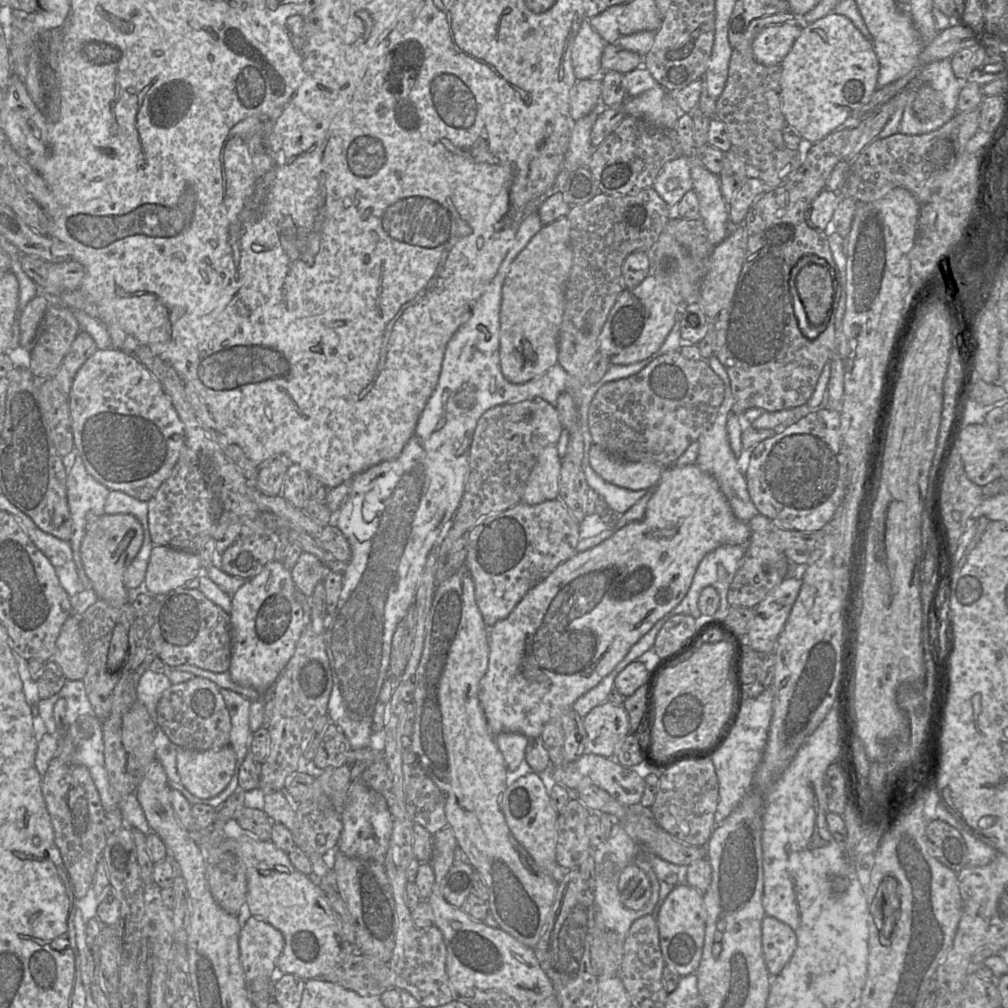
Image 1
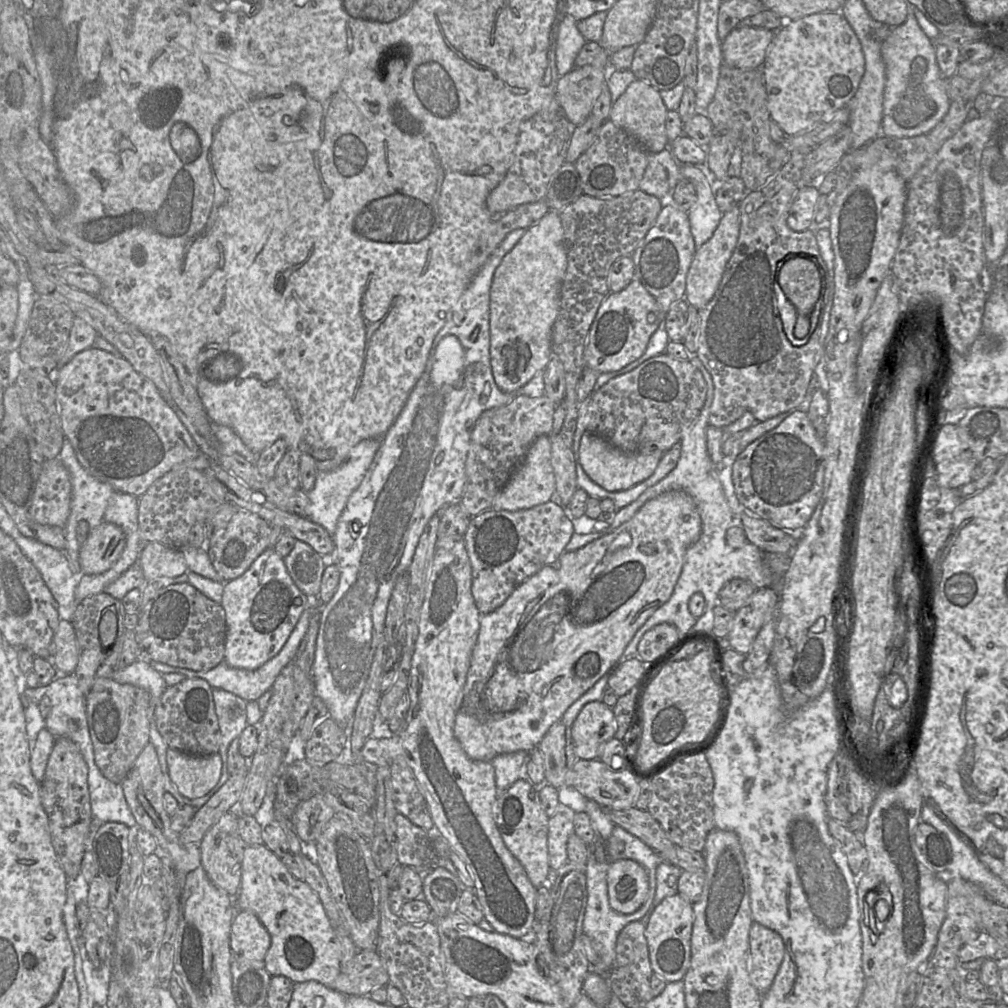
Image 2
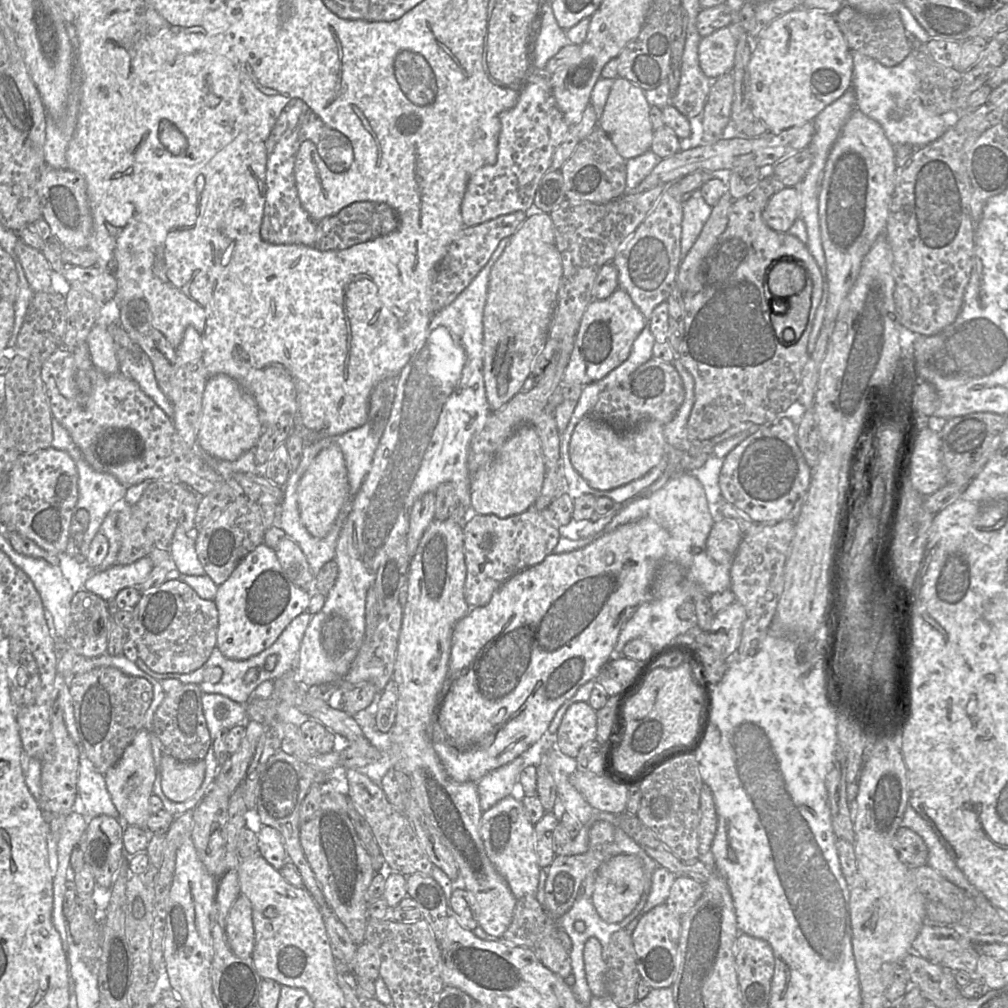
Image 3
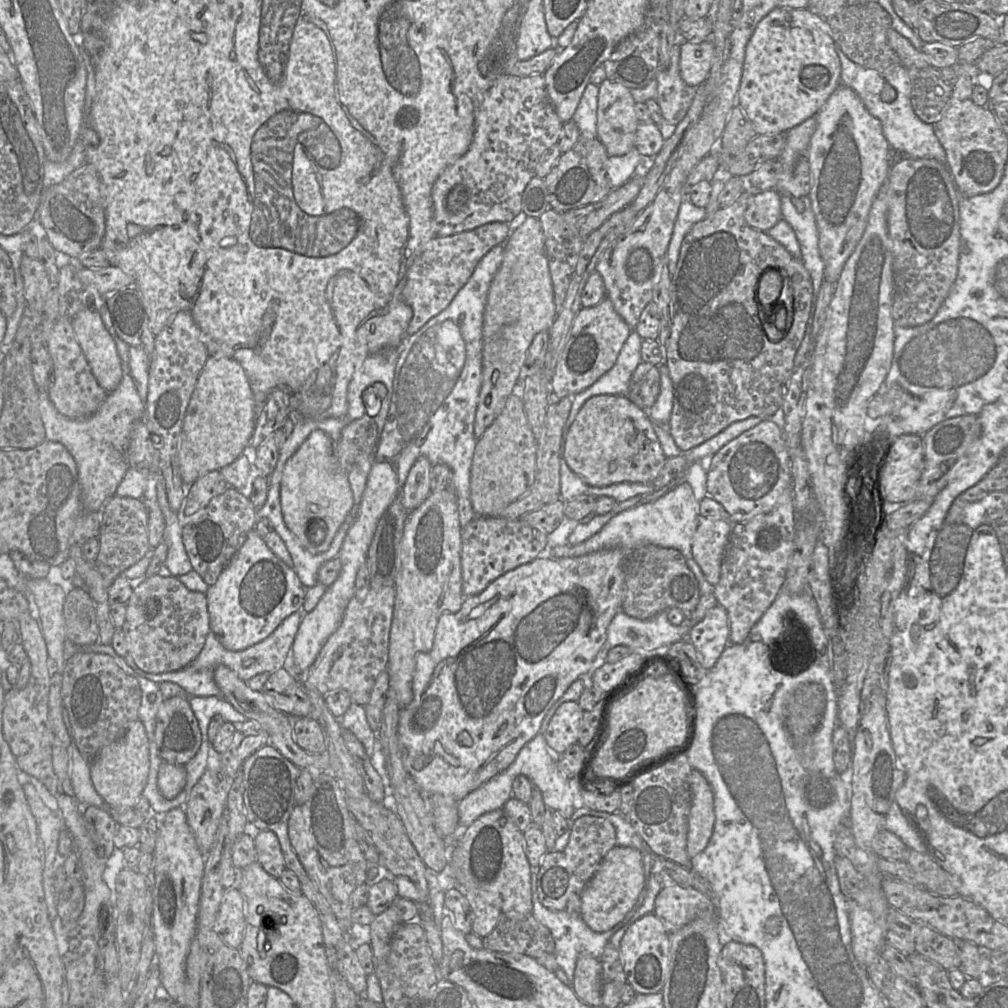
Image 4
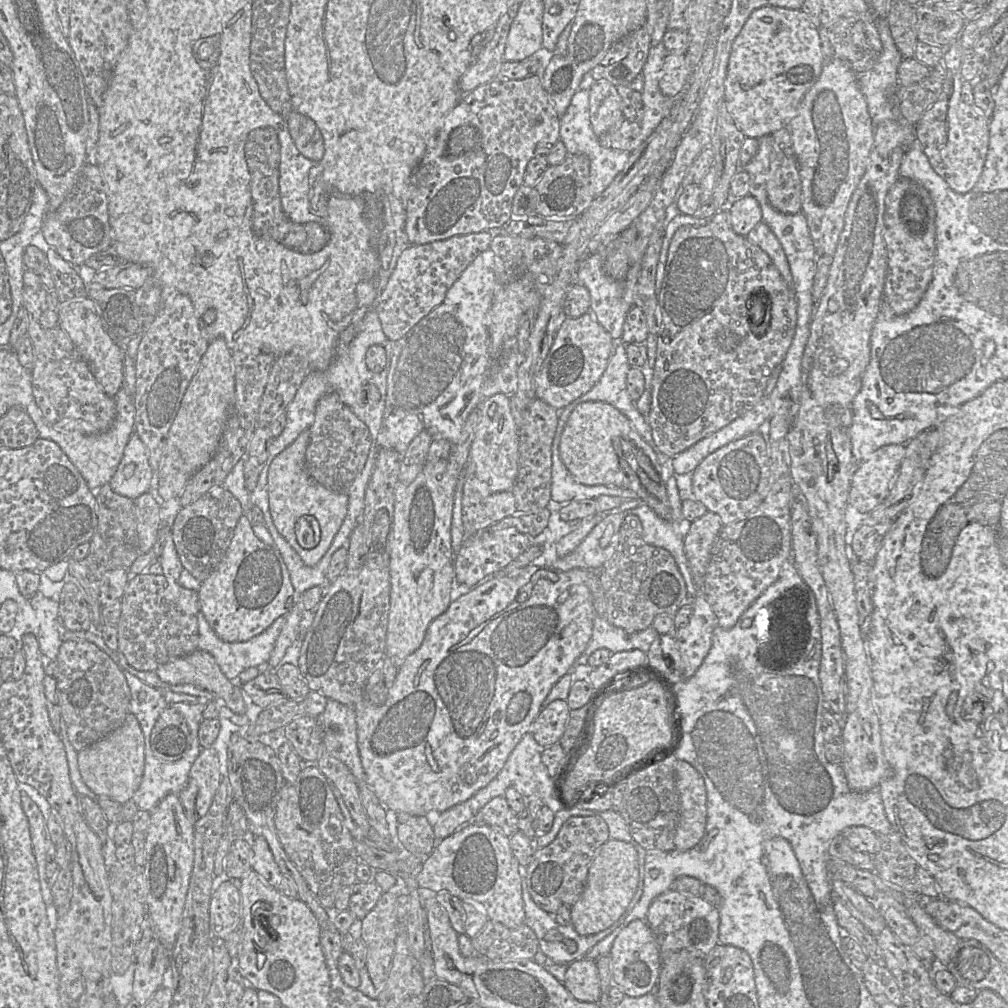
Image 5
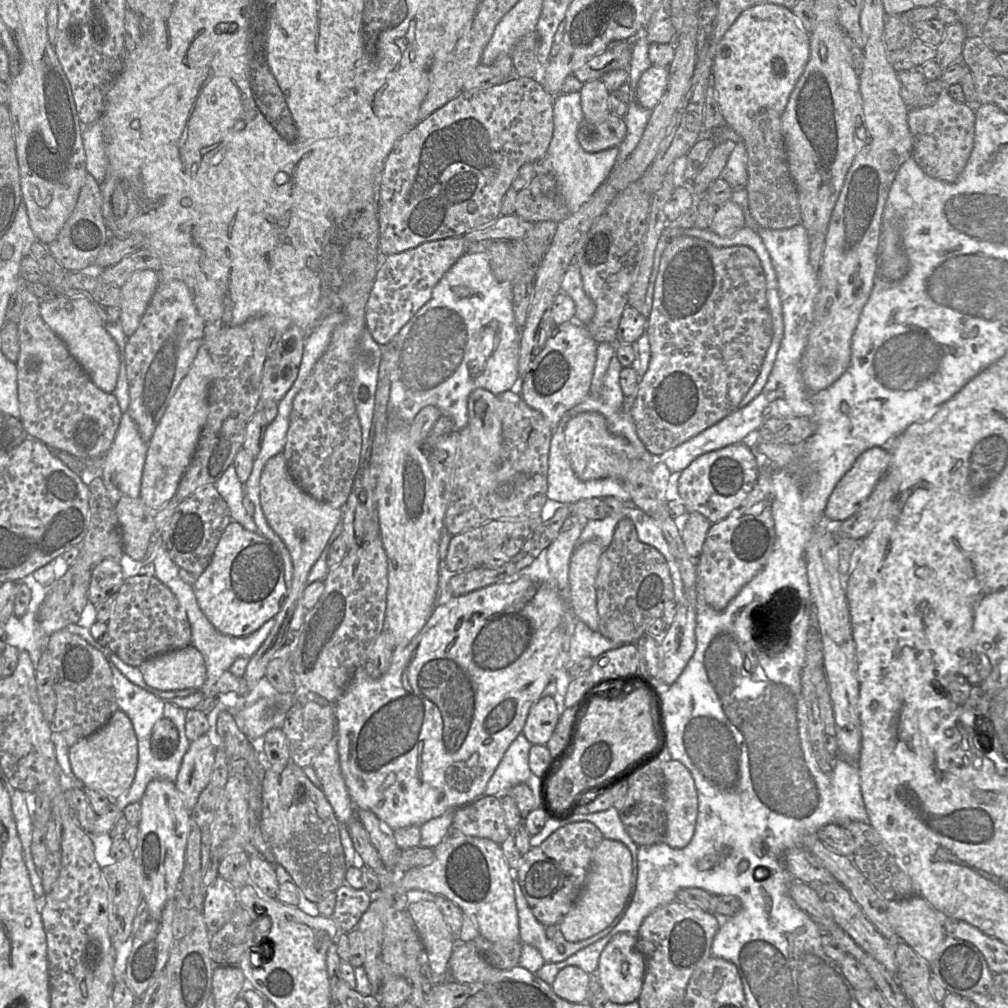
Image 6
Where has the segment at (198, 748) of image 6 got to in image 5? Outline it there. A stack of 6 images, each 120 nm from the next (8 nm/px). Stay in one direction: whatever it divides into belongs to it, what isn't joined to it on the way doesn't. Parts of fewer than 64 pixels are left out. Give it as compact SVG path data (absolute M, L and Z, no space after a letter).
M213 747L202 748L191 767L187 784L178 794L192 824L209 810L220 782L220 762L216 750Z

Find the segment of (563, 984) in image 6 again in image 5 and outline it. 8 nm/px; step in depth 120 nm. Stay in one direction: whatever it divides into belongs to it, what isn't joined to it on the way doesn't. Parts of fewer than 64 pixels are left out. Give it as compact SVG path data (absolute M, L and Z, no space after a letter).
M581 958L570 963L563 984L576 1000L598 1003L600 987L595 961Z

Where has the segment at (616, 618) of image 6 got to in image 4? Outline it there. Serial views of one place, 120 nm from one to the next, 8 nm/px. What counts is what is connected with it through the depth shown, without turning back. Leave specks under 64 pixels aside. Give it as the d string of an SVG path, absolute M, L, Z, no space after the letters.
M654 544L639 546L625 552L623 571L625 590L621 612L639 620L648 620L663 610L678 608L683 611L686 619L691 619L701 593L698 582L680 551Z

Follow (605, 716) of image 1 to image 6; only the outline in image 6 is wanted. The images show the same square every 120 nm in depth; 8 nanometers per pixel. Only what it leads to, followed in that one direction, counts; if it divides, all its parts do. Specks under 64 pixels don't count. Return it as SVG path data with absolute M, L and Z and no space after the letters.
M542 696L530 708L522 734L532 745L546 745L562 712L552 696Z

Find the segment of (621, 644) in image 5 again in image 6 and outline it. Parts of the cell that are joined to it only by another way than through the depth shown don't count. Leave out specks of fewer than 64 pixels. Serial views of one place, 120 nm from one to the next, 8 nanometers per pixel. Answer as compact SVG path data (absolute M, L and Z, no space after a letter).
M578 621L570 639L569 663L580 662L585 657L595 659L619 646L621 644L606 638L598 631L591 630L582 621Z

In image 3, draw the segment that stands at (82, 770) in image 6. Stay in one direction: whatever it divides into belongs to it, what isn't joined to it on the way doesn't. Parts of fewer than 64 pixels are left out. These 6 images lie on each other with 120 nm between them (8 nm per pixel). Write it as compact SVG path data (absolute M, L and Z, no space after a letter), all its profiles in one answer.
M145 728L136 734L120 760L104 774L104 777L107 790L120 816L129 825L146 827L146 822L152 814L149 799L153 794L156 770L150 737Z

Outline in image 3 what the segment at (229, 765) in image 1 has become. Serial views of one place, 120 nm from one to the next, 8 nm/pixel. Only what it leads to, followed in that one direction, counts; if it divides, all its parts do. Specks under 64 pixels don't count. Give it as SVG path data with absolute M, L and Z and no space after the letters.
M170 755L161 759L161 788L173 802L184 802L201 787L205 777L205 762L181 762Z

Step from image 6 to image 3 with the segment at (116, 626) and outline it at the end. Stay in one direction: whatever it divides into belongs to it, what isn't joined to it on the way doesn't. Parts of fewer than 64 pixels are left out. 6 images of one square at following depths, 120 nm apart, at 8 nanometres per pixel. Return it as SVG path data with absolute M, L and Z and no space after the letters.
M168 580L142 594L138 604L132 609L132 621L127 635L135 644L139 659L154 672L188 674L202 667L217 647L218 625L218 610L214 601L202 599L185 582Z

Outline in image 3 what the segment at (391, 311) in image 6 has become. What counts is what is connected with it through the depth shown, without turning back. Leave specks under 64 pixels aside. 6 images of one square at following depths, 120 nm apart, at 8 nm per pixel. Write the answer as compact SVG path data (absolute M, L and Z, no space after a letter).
M517 211L472 227L464 227L460 231L449 245L445 256L435 270L431 289L433 313L438 313L455 300L486 265L499 242L511 237L526 218L525 212Z

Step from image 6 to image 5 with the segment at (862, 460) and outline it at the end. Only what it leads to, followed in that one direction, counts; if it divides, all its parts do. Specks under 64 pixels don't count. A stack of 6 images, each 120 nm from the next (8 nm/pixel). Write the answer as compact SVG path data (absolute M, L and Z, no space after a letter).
M905 444L885 445L874 451L854 472L849 490L849 505L870 513L889 494L905 455Z

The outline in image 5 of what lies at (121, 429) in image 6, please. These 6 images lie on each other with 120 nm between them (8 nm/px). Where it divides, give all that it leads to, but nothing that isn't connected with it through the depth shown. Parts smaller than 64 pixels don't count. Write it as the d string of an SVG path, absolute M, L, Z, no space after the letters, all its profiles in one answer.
M136 433L129 438L115 475L109 482L111 490L135 500L153 487L153 470L148 452Z

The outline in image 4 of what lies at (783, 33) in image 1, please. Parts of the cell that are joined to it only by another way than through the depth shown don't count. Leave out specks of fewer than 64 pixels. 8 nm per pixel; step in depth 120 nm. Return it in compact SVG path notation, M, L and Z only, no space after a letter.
M709 39L698 43L683 43L680 53L680 75L685 83L690 86L703 84L710 74L714 55L714 45Z

